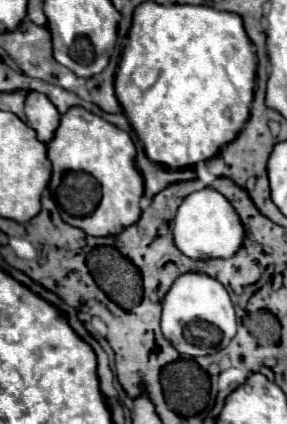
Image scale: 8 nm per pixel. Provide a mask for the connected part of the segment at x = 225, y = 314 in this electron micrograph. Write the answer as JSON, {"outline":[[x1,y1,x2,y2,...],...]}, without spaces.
{"outline":[[204,273,178,277,162,299,162,333,178,353,188,357,210,355,224,349,236,335,236,313,224,285]]}

